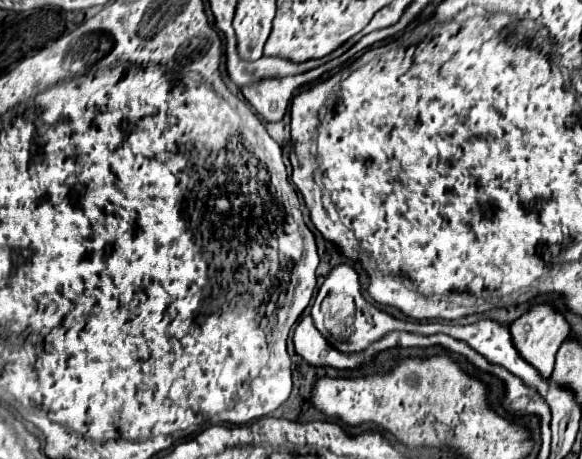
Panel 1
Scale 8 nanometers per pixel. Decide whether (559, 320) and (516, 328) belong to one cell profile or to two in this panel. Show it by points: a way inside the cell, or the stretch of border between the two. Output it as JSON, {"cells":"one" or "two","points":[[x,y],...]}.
{"cells":"one","points":[[558,323],[540,330],[530,319]]}

